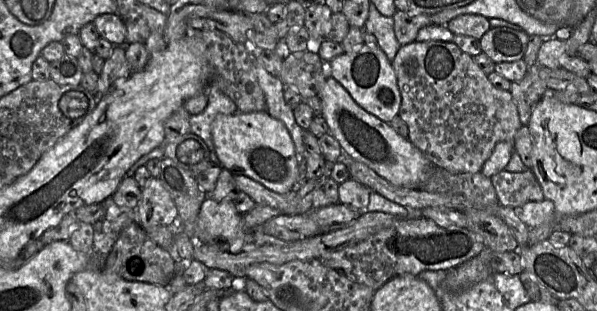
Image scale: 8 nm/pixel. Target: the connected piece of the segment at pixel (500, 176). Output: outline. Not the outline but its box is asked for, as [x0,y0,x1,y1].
[491,170,543,208]

